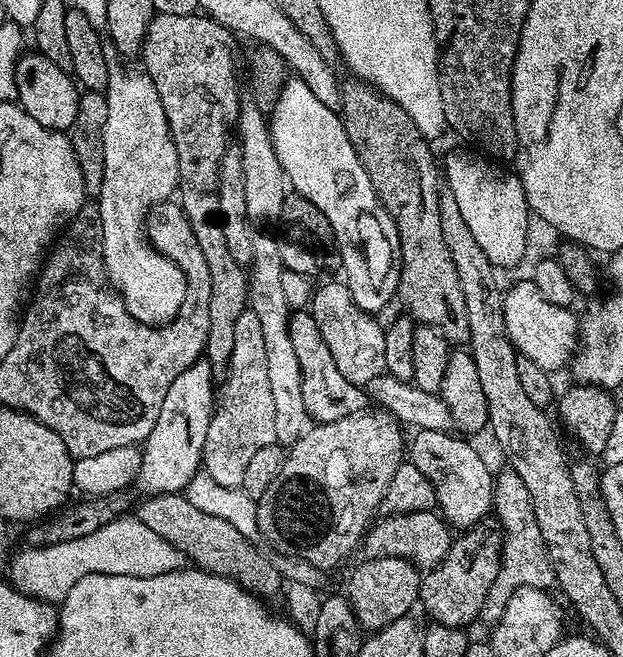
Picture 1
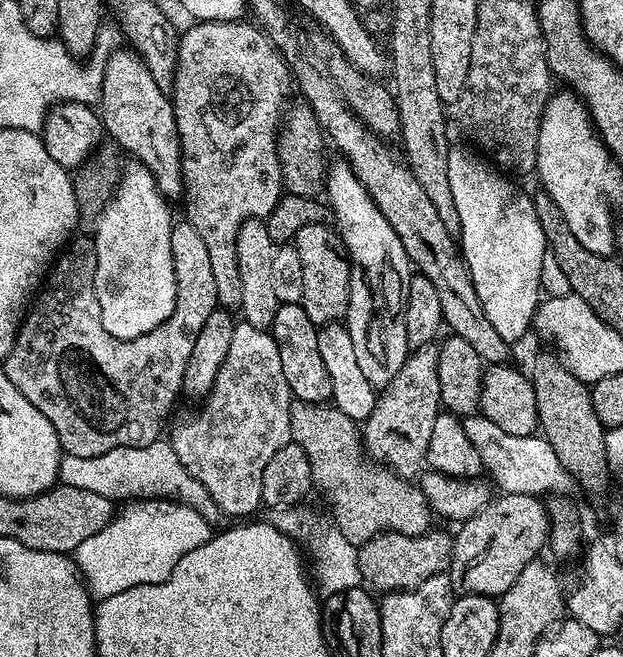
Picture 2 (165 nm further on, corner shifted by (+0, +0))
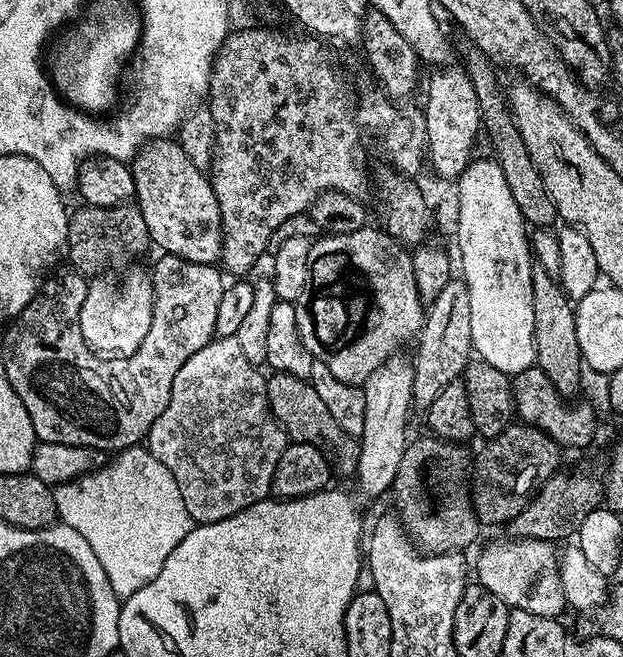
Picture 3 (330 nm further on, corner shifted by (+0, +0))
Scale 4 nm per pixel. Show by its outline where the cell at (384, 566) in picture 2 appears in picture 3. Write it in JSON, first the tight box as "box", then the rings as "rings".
{"box":[390,434,482,554],"rings":[[[425,434],[409,439],[402,454],[402,462],[398,462],[398,474],[394,478],[390,489],[390,496],[396,499],[395,511],[400,523],[407,530],[409,536],[425,553],[439,554],[441,552],[463,553],[480,536],[482,525],[476,516],[472,505],[470,491],[470,473],[474,463],[473,457],[468,456],[464,444],[455,444],[453,440],[444,440],[440,436]]]}

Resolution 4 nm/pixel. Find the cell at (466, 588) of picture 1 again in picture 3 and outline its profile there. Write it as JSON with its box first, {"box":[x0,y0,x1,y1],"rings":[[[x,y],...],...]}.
{"box":[510,470,606,542],"rings":[[[561,470],[547,480],[537,491],[536,495],[510,522],[511,535],[516,538],[527,538],[530,540],[546,540],[557,542],[564,540],[567,536],[575,537],[582,522],[589,517],[590,512],[601,507],[602,497],[606,488],[596,476],[588,472],[567,472]]]}

